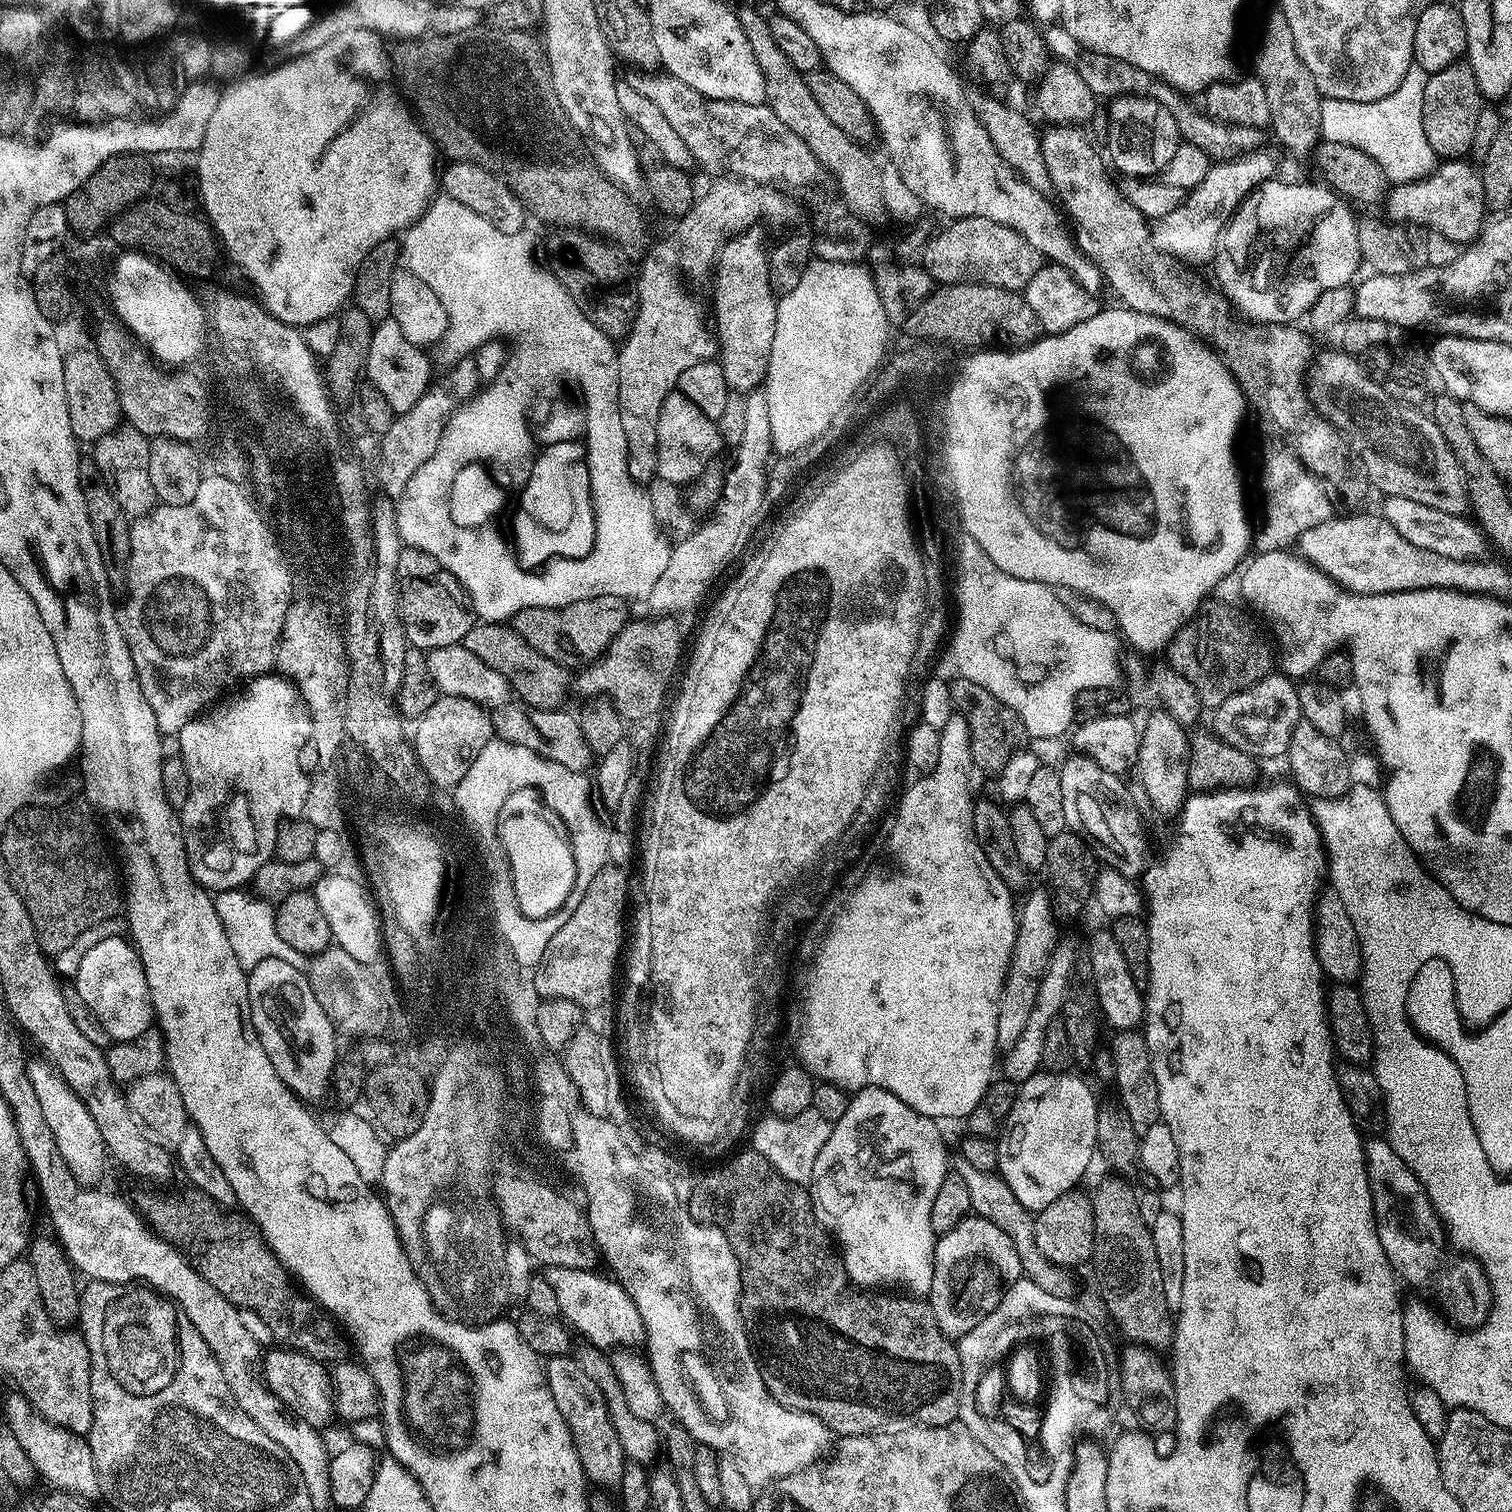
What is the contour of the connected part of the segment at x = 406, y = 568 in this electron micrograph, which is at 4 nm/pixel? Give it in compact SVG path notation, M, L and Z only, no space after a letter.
M405 546L398 558L398 578L400 589L400 614L404 623L409 645L421 650L431 650L442 646L454 646L461 643L478 623L478 617L472 611L472 602L468 593L430 554L417 548Z

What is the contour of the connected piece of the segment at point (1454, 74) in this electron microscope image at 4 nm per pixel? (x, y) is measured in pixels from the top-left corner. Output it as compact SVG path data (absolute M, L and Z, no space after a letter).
M1467 63L1452 64L1446 70L1431 73L1426 82L1426 94L1422 98L1422 130L1426 134L1426 142L1430 142L1430 150L1434 150L1434 154L1445 161L1467 157L1472 150L1474 129L1478 126L1481 111L1482 97Z

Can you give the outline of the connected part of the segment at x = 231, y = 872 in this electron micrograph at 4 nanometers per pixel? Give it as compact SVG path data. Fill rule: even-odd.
M265 674L247 681L240 690L241 692L237 696L229 695L227 698L221 699L219 703L209 707L207 711L197 716L195 720L186 722L186 726L182 726L182 730L178 734L178 741L180 740L178 752L184 758L186 774L190 778L190 794L186 798L186 806L179 809L178 812L182 834L184 835L186 858L188 859L188 865L190 866L194 879L202 887L215 890L217 893L224 892L228 889L239 889L241 886L244 886L244 883L247 885L256 875L258 868L263 863L273 859L276 850L278 822L288 817L299 817L303 813L300 811L303 810L304 803L310 800L306 775L298 770L297 767L297 755L300 752L298 738L302 738L305 733L305 721L302 719L300 712L299 714L296 713L296 702L298 706L298 700L295 700L297 697L294 695L293 685L278 674Z

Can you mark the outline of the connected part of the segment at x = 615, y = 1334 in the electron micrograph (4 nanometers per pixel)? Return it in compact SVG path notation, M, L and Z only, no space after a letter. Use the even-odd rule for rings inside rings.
M545 1267L542 1278L554 1290L560 1316L587 1339L593 1347L601 1350L630 1348L645 1339L644 1323L633 1300L619 1281L586 1271L586 1268Z

